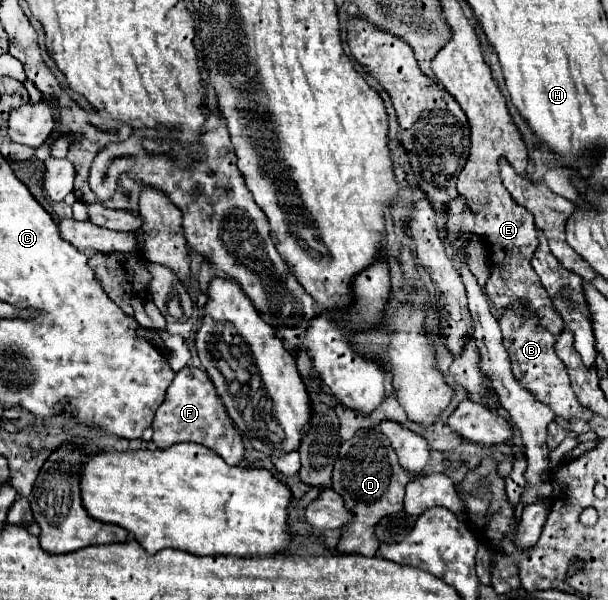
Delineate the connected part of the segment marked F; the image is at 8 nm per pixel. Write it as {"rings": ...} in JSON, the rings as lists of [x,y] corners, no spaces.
{"rings":[[[185,366],[175,374],[175,380],[167,390],[165,402],[159,406],[151,426],[155,430],[151,442],[157,448],[169,448],[179,442],[195,442],[219,452],[219,456],[227,464],[245,466],[245,442],[241,438],[241,432],[237,430],[235,422],[229,418],[221,398],[215,392],[215,386],[207,378],[207,374],[199,368]]]}

